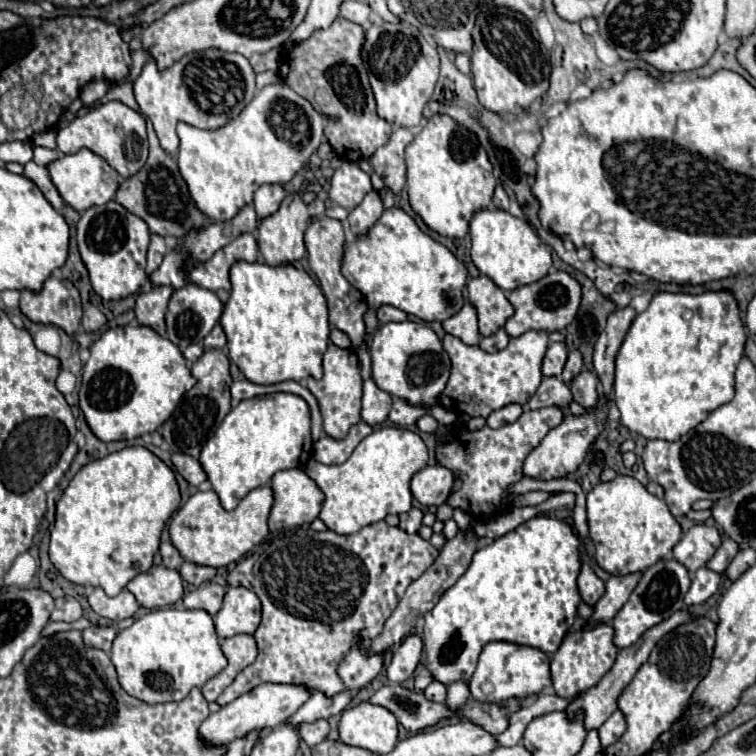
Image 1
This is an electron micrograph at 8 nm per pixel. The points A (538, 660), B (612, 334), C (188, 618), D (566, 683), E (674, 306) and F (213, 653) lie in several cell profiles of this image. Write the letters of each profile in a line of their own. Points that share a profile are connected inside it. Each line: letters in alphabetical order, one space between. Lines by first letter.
A
B
C F
D
E

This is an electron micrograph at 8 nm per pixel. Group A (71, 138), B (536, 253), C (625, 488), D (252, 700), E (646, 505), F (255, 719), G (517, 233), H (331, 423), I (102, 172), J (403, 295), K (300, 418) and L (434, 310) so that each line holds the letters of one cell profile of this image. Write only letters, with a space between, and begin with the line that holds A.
A
B G
C E
D F
H
I
J L
K

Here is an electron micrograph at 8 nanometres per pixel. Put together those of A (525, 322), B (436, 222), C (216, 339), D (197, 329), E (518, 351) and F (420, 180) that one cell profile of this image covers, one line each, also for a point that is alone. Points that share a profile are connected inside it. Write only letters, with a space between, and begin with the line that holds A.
A
B F
C
D
E

